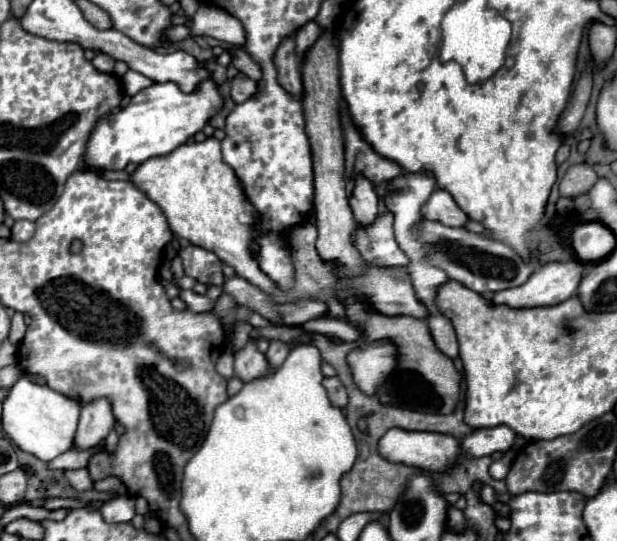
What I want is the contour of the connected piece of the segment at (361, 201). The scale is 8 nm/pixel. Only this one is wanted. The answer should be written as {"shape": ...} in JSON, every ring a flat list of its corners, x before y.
{"shape":[[356,178,356,188,352,192,350,206,360,226,370,226,378,216,378,196,374,192,374,186,366,182,366,178]]}

